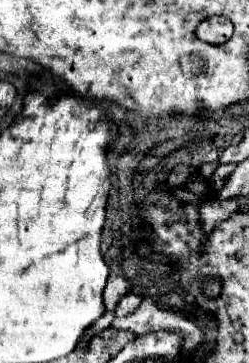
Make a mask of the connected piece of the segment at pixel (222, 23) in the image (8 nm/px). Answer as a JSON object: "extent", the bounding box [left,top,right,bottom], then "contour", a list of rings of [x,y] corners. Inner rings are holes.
{"extent":[195,16,233,44],"contour":[[[221,16],[205,18],[195,28],[195,36],[205,40],[205,42],[209,42],[209,44],[221,44],[231,34],[233,34],[233,24],[227,18],[221,18]]]}

